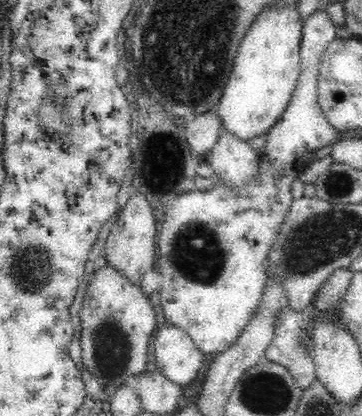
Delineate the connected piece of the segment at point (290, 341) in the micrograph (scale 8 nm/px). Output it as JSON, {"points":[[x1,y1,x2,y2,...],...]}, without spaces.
{"points":[[314,296,302,309,293,309,289,303,285,303,274,314,274,323,272,328,272,339,267,347,265,358,274,363,287,367,287,370,295,377,297,384,302,391,307,390,309,386,316,381,316,372,311,355,306,354,306,348,302,348,304,339,304,328,306,322,313,318,315,306,317,306,317,297]]}

